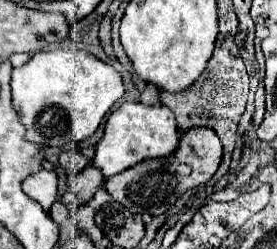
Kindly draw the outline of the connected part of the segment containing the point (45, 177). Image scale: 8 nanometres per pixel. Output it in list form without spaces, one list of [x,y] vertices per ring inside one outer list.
[[[41,169],[39,173],[29,175],[23,181],[23,191],[27,197],[37,201],[45,211],[49,211],[57,199],[57,175],[55,175],[55,171]]]

